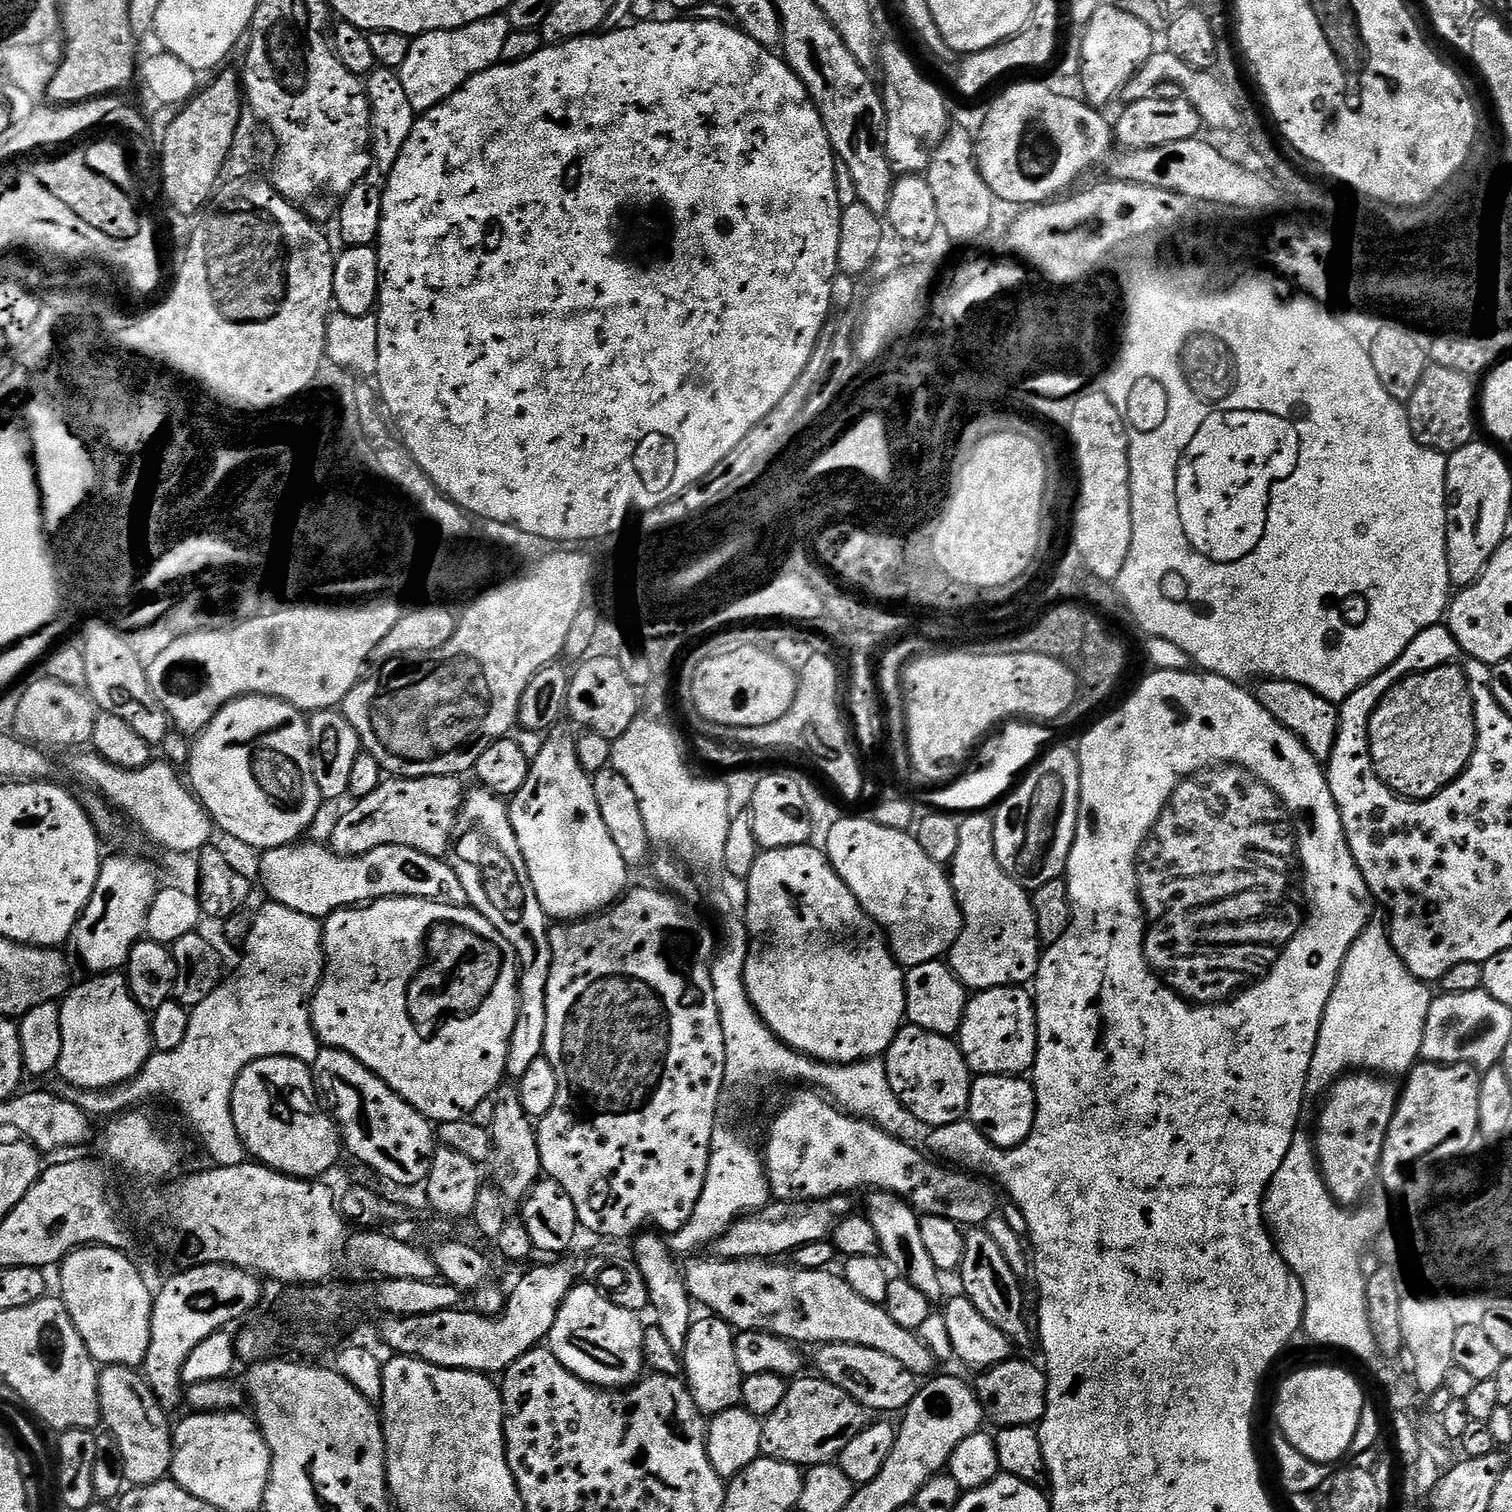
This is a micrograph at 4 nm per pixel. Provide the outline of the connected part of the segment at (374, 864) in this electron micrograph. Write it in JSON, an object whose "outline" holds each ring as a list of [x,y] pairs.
{"outline":[[[297,842],[287,848],[269,848],[260,857],[260,875],[259,879],[264,880],[264,886],[268,890],[267,899],[269,901],[286,906],[290,910],[298,910],[298,914],[306,914],[317,918],[327,918],[339,908],[355,908],[363,906],[373,900],[387,900],[389,896],[416,896],[419,900],[437,900],[440,904],[459,904],[461,906],[468,904],[468,895],[466,890],[462,890],[462,882],[458,882],[458,874],[452,869],[451,863],[447,859],[422,854],[418,850],[410,850],[410,846],[378,846],[378,850],[370,850],[361,856],[340,856],[333,852],[327,843],[324,844],[304,844]]]}

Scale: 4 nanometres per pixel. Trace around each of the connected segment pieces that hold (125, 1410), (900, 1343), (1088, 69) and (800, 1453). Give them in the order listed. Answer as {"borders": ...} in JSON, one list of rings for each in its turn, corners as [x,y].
{"borders":[[[[107,1365],[100,1374],[100,1415],[103,1427],[116,1439],[124,1463],[124,1479],[129,1485],[153,1484],[165,1479],[172,1470],[174,1428],[168,1425],[169,1413],[153,1394],[151,1386],[137,1369],[126,1366]]],[[[768,1258],[754,1260],[696,1260],[689,1268],[683,1269],[684,1284],[688,1287],[688,1295],[697,1305],[705,1304],[711,1315],[718,1316],[740,1332],[769,1332],[783,1340],[791,1340],[797,1346],[812,1344],[853,1344],[866,1346],[870,1350],[878,1350],[882,1354],[890,1354],[890,1358],[898,1358],[910,1374],[918,1378],[928,1378],[937,1371],[936,1356],[932,1348],[920,1337],[919,1331],[911,1332],[906,1326],[898,1326],[894,1318],[890,1318],[888,1309],[883,1304],[866,1302],[862,1294],[854,1291],[854,1286],[846,1282],[843,1275],[825,1269],[804,1269],[788,1262],[773,1262]]],[[[1098,6],[1088,25],[1083,29],[1081,71],[1084,98],[1095,108],[1104,108],[1123,84],[1129,80],[1156,50],[1156,34],[1152,28],[1132,14],[1110,6]]],[[[801,1375],[789,1383],[786,1398],[774,1414],[763,1417],[761,1453],[769,1460],[797,1466],[831,1464],[866,1427],[866,1410],[846,1390],[819,1375]]]]}

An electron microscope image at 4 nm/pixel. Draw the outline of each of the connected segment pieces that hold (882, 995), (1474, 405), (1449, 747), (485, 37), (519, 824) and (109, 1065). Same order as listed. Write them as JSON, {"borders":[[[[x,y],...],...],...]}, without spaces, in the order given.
{"borders":[[[[811,843],[789,848],[769,848],[761,851],[754,862],[753,869],[746,879],[748,885],[748,912],[746,923],[750,943],[748,961],[744,967],[744,985],[750,1002],[756,1013],[762,1017],[765,1026],[784,1044],[794,1051],[808,1056],[812,1060],[821,1060],[823,1064],[857,1064],[859,1060],[874,1060],[883,1057],[894,1042],[898,1030],[906,1023],[906,990],[904,989],[905,969],[897,962],[888,947],[887,939],[879,924],[875,923],[869,913],[860,905],[860,899],[852,893],[850,886],[834,870],[823,847],[812,848]]],[[[1432,364],[1424,371],[1418,390],[1406,402],[1410,430],[1417,442],[1445,454],[1473,443],[1472,419],[1478,416],[1478,388],[1472,383],[1473,377],[1446,366]]],[[[1453,662],[1400,680],[1371,715],[1368,737],[1376,776],[1392,792],[1408,800],[1436,796],[1465,771],[1476,749],[1476,707],[1463,667]]],[[[501,14],[482,18],[470,26],[462,26],[454,30],[434,30],[415,37],[410,46],[410,54],[406,54],[406,62],[402,62],[402,66],[398,69],[402,87],[410,98],[410,105],[413,106],[414,112],[416,114],[428,112],[446,98],[450,98],[450,94],[454,94],[467,80],[474,78],[474,74],[482,74],[482,70],[501,63],[502,49],[511,32],[513,28],[510,26],[507,15]]],[[[551,736],[545,739],[542,750],[531,757],[526,782],[522,790],[511,797],[508,813],[542,910],[549,921],[575,922],[611,908],[624,895],[629,887],[630,866],[622,854],[618,854],[618,846],[614,846],[614,838],[610,838],[610,830],[606,830],[606,822],[602,822],[602,810],[598,810],[598,798],[594,798],[592,776],[579,761],[576,740],[572,736]]],[[[96,974],[88,979],[92,980],[85,984],[77,983],[60,1004],[62,1058],[58,1076],[79,1088],[112,1088],[116,1084],[133,1080],[152,1055],[152,1025],[149,1013],[140,1008],[138,1002],[128,993],[128,982],[123,975]]]]}

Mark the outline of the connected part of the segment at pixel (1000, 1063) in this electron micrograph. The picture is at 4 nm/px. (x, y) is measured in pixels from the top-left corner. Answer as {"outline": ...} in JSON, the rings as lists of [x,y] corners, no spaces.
{"outline":[[[1027,987],[985,988],[969,999],[958,1043],[968,1069],[976,1076],[1023,1077],[1031,1073],[1037,1042],[1036,1001]]]}

